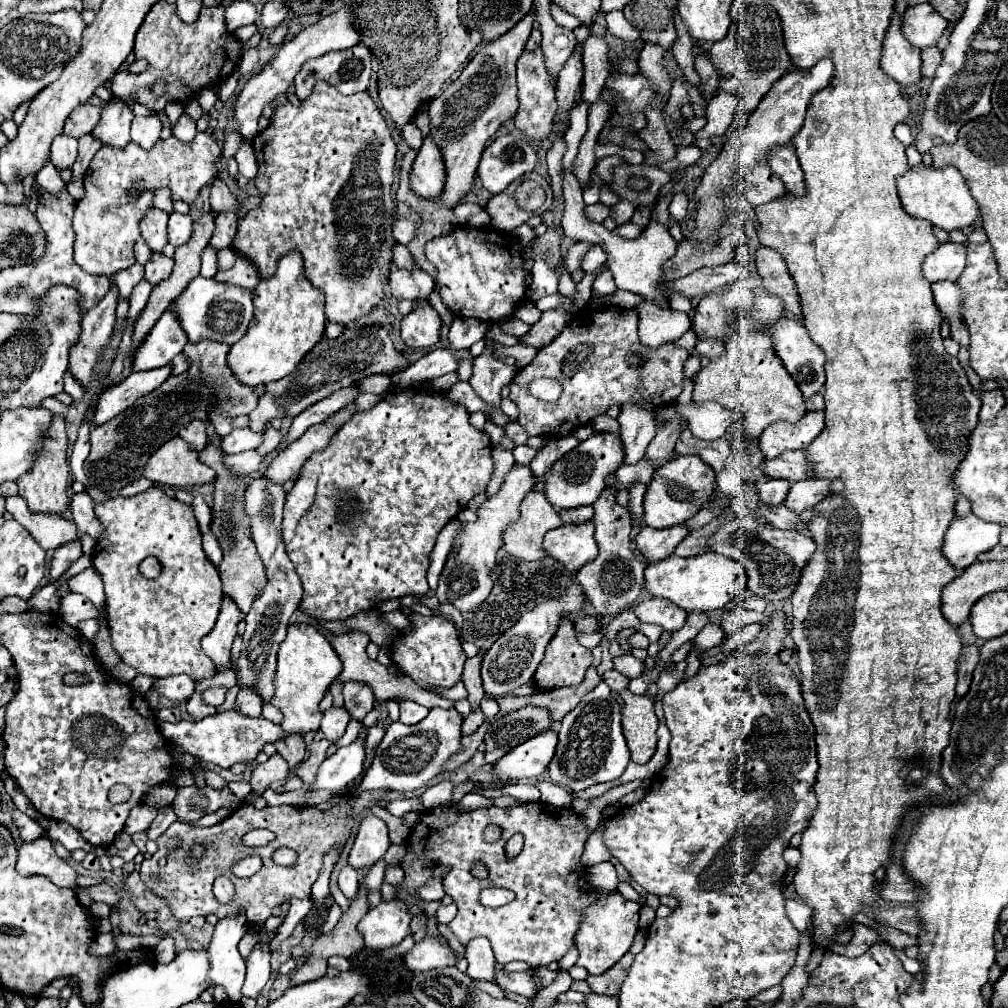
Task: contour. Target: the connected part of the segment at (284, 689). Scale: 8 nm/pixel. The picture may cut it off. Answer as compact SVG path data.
M294 623L288 627L288 635L278 651L278 669L276 669L276 697L272 705L276 705L284 713L282 727L288 733L308 733L318 731L320 727L320 701L324 697L326 687L340 675L342 663L332 649L330 641L308 623Z

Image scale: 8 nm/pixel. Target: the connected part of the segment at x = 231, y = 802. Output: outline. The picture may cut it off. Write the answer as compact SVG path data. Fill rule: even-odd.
M192 785L192 787L182 787L172 803L176 815L182 821L190 819L200 819L208 813L216 813L218 809L226 807L230 811L238 809L242 805L242 799L238 799L230 789L214 789L208 785Z

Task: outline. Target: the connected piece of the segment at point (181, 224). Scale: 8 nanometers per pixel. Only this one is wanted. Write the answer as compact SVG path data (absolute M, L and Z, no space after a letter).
M174 211L168 221L168 243L174 247L188 243L188 239L192 237L192 223L194 221L190 215L180 215Z

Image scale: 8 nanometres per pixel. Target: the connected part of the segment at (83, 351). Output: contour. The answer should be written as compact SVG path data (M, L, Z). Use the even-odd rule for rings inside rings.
M112 283L110 291L100 299L100 303L84 311L80 341L70 351L70 371L82 385L90 383L90 373L96 365L96 359L110 341L116 323L116 305L118 291L116 283Z

